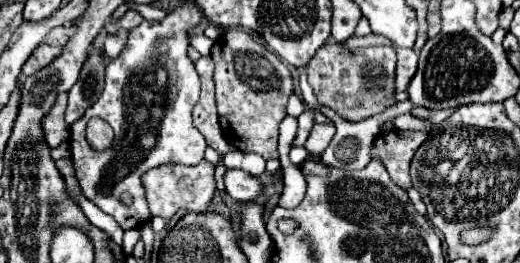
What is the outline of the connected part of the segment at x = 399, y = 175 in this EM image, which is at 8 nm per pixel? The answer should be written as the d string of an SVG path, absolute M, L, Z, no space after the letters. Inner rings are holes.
M392 130L390 132L380 134L372 143L370 149L370 159L378 159L382 161L382 165L386 167L390 179L402 187L404 191L408 191L412 187L410 183L410 161L416 153L416 149L426 141L428 133L416 132L400 132ZM395 134L395 137L391 135Z

